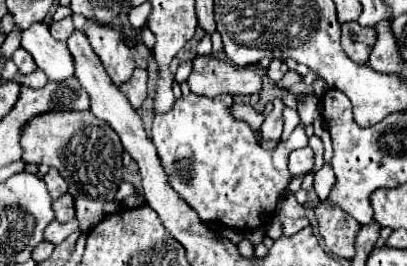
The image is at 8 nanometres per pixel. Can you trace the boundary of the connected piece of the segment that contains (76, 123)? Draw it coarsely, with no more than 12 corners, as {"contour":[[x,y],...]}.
{"contour":[[47,111],[21,159],[61,173],[83,233],[123,173],[117,133],[91,111]]}

